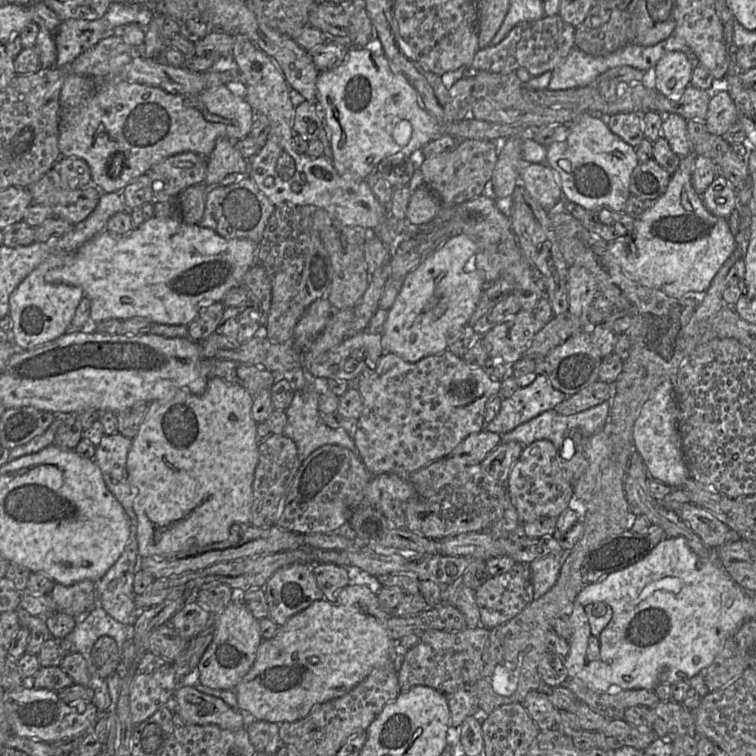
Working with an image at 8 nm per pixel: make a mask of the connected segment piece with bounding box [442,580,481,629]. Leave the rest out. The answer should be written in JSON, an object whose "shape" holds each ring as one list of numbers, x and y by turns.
{"shape":[[462,580,443,585,442,602,454,605,463,613,467,628,477,628,481,625,475,590,464,585]]}

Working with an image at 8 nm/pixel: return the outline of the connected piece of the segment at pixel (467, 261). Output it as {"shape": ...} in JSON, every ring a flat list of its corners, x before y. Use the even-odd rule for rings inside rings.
{"shape":[[463,233,454,235,403,278,381,334,385,352,415,363,425,356,446,351,459,337,487,285,476,267,477,250,473,238]]}

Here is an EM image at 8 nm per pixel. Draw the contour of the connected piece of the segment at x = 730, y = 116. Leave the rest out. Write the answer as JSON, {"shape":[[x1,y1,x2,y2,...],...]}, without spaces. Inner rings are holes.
{"shape":[[723,87,711,92,708,112,704,120,708,132,722,136,736,122,736,107,729,93]]}

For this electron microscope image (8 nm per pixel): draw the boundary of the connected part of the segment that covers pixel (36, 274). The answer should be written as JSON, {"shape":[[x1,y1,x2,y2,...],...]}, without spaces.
{"shape":[[55,252,48,255,11,293,9,314,12,319,11,341,17,350,29,350,52,342,63,336,70,329,76,309,84,297,82,288,78,286,49,283,45,280,46,273,54,268,65,265,74,252]]}

